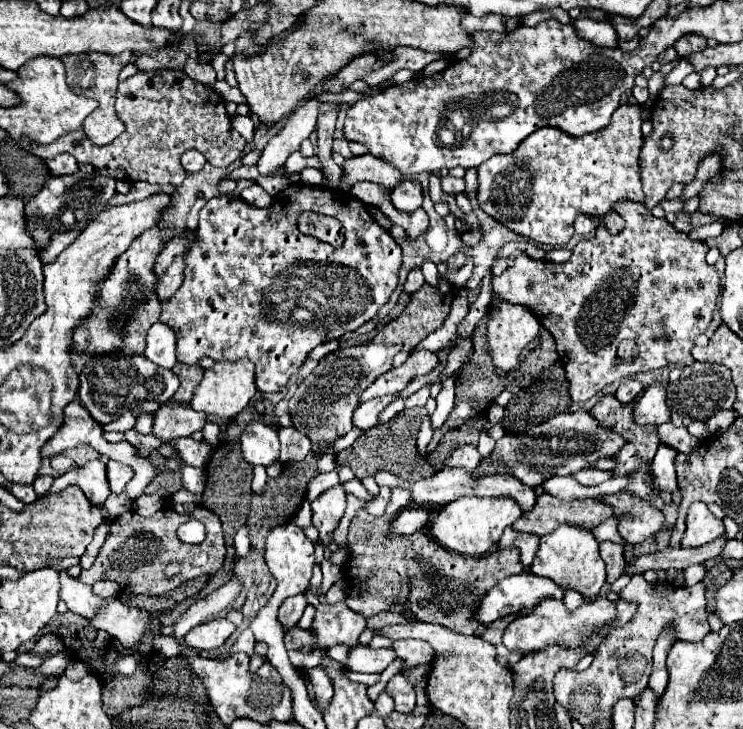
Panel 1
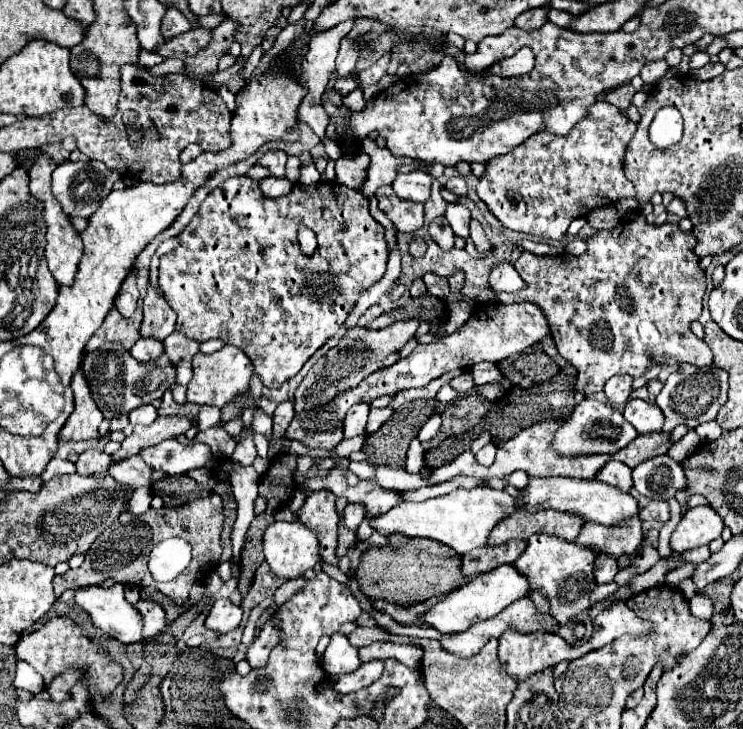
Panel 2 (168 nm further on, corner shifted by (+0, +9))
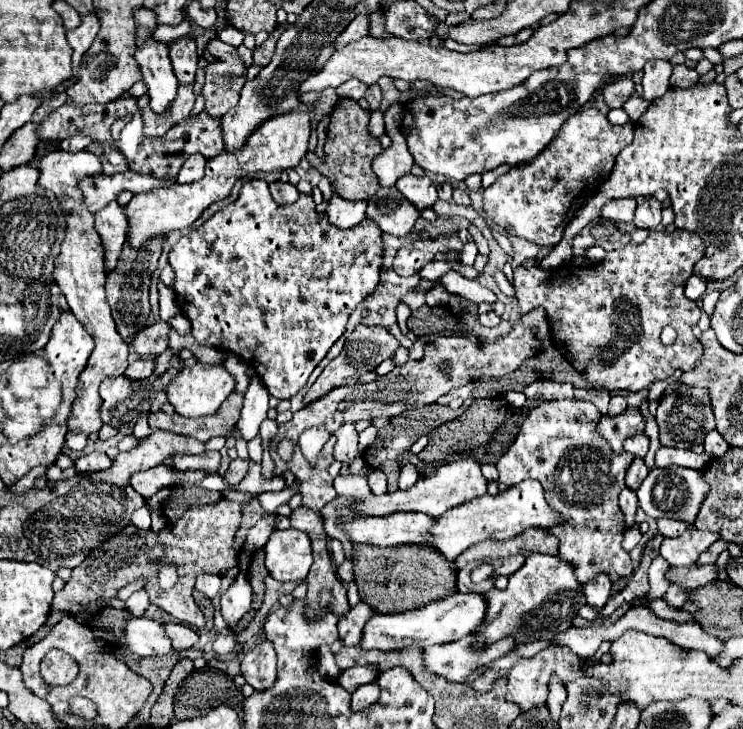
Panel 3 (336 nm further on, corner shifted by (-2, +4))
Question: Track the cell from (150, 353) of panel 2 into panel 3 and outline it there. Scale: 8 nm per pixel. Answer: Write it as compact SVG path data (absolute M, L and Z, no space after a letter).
M136 360L136 362L132 362L132 364L126 368L124 376L130 378L130 380L144 380L144 378L148 378L152 372L154 372L154 362L150 362L150 360Z

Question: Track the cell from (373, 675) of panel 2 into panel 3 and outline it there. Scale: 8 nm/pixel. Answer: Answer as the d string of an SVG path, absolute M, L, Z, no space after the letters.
M370 682L370 684L364 684L360 686L354 694L352 694L352 710L354 712L364 712L366 708L370 708L374 702L378 702L378 696L380 696L380 686L376 682Z

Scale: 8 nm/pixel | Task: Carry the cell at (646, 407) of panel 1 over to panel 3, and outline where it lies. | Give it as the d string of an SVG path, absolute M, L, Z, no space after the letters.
M636 434L632 438L628 438L624 442L624 452L636 456L636 458L644 458L646 452L648 452L648 438L646 434Z

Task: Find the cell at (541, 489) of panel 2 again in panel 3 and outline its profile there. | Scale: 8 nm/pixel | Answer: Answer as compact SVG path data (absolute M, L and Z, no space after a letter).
M524 480L522 484L508 488L508 490L500 492L498 496L488 494L482 498L474 498L462 506L448 510L446 514L438 516L436 522L432 524L432 528L428 530L430 536L422 544L438 550L442 556L446 556L446 560L452 562L466 548L470 548L482 540L510 540L510 538L522 534L526 528L532 528L532 526L552 528L560 522L562 520L560 520L558 512L554 512L548 506L548 502L544 500L544 490L542 490L540 482Z

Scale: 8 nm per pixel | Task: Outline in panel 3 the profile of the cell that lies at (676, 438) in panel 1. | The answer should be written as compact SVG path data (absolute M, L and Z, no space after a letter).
M634 458L634 462L630 464L628 472L626 472L626 486L630 490L638 490L638 486L642 484L642 480L648 476L648 468L644 464L642 458Z

